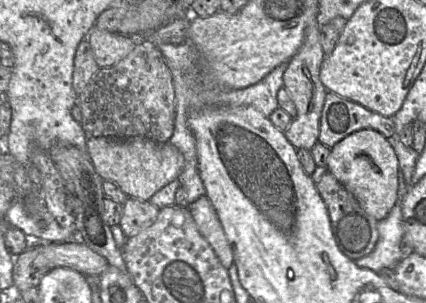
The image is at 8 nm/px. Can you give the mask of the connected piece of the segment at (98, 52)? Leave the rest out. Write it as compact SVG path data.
M95 25L87 39L100 68L111 67L126 57L137 45L129 36L101 30Z

